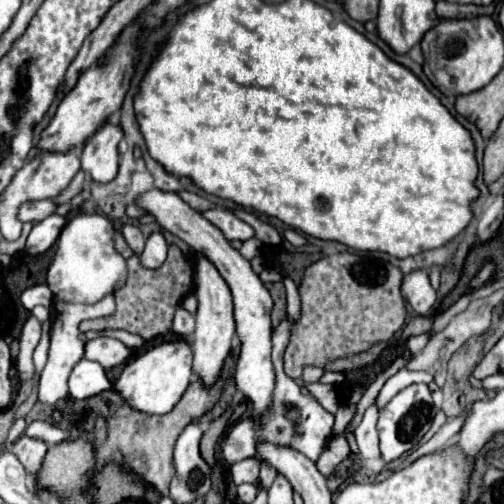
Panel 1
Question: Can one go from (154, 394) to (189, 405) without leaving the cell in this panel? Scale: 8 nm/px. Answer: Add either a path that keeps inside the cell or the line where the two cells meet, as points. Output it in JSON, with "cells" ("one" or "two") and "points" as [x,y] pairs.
{"cells":"two","points":[[130,407],[136,408],[137,411],[145,412],[145,415],[167,414],[180,402],[184,392],[186,392],[191,381],[195,378]]}

